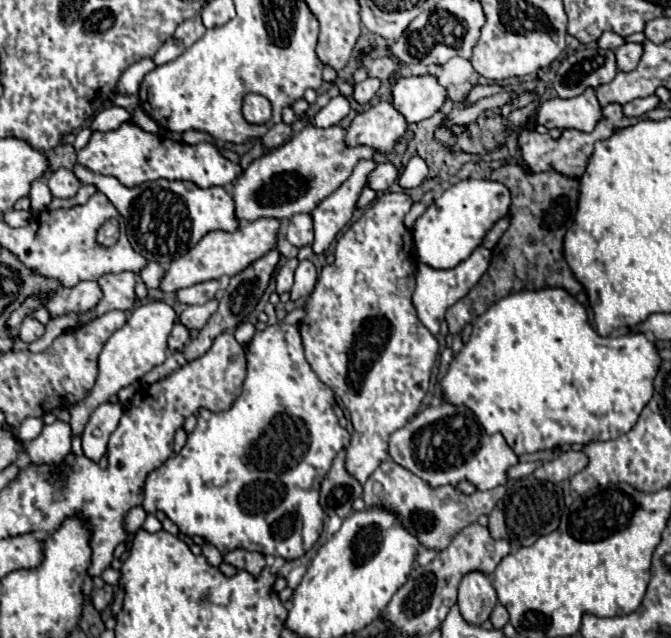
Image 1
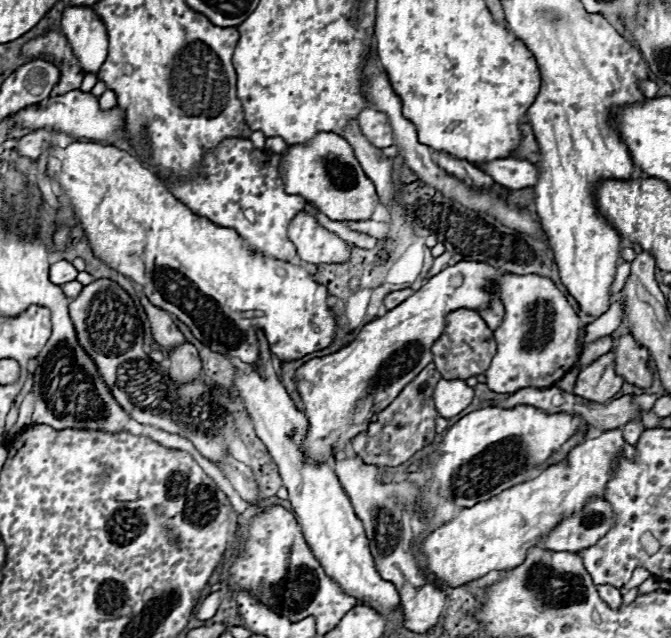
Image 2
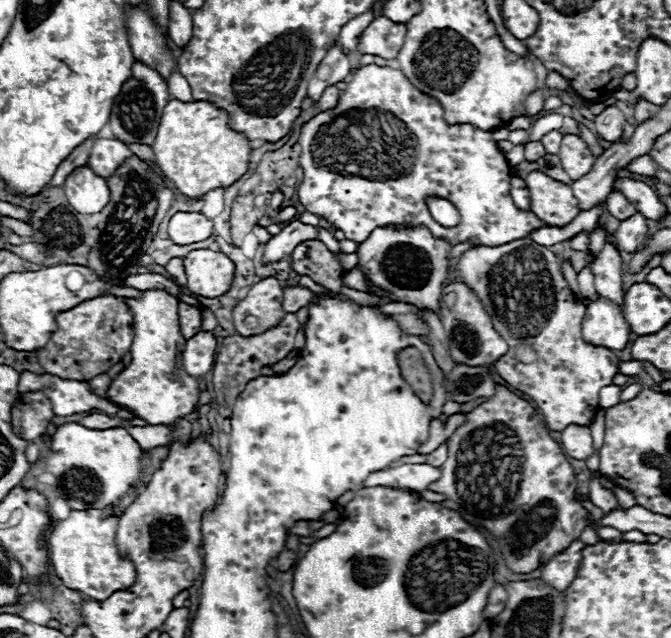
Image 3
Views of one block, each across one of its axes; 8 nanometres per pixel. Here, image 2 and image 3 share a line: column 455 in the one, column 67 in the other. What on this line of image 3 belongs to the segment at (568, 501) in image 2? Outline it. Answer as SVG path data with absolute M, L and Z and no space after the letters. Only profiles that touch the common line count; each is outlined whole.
M72 510L70 516L50 532L50 562L68 588L102 602L118 590L128 590L136 582L134 564L118 554L116 528L118 518L112 516L110 510Z

